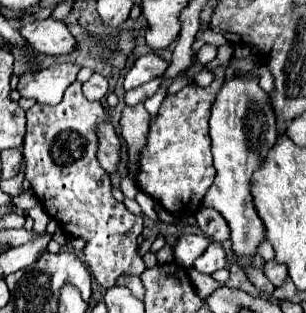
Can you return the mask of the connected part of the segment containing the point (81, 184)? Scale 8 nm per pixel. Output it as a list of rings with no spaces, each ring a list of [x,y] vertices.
[[[75,81],[67,87],[63,101],[55,107],[35,103],[27,111],[27,133],[23,141],[23,159],[25,159],[25,179],[31,183],[35,197],[45,207],[45,211],[59,223],[61,231],[69,237],[85,239],[83,257],[89,265],[93,277],[103,289],[111,289],[121,275],[141,275],[145,271],[143,257],[137,253],[137,235],[143,229],[143,217],[137,217],[127,211],[127,207],[115,201],[111,193],[111,179],[107,171],[101,169],[97,161],[97,127],[103,121],[111,121],[105,107],[97,101],[87,101],[81,93],[81,83]]]

